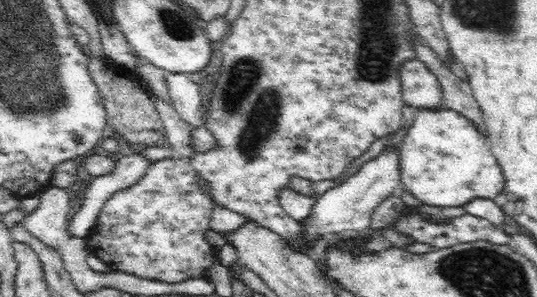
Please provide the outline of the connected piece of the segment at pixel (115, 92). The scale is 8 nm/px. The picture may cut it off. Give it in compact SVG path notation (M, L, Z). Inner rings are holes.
M89 56L89 69L92 79L103 97L108 125L121 140L133 148L169 147L166 128L157 116L157 102L148 84L132 70L127 70L106 58Z

